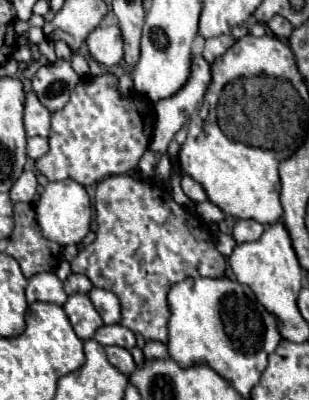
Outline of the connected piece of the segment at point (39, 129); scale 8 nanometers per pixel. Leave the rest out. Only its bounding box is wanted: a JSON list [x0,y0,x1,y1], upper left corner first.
[24,92,50,136]

